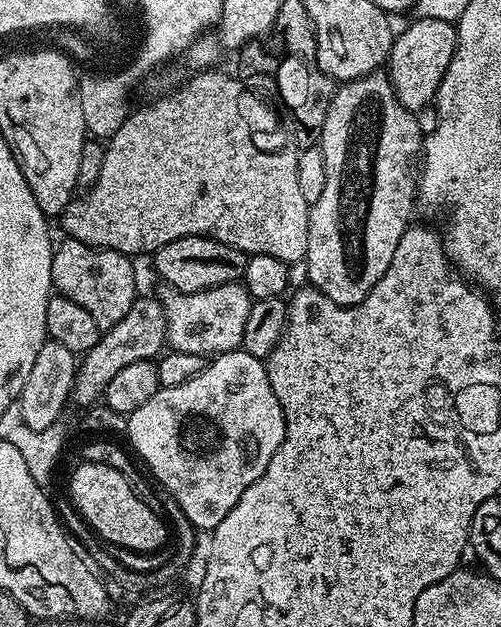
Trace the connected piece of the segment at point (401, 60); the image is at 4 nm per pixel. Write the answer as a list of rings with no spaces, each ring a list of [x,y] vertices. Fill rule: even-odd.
[[[417,17],[406,27],[405,30],[398,32],[393,39],[393,46],[389,52],[387,62],[387,76],[393,84],[393,93],[403,103],[403,107],[414,111],[421,111],[425,104],[432,102],[437,96],[437,89],[441,86],[443,75],[453,58],[453,52],[457,49],[457,27],[452,21],[443,19],[427,19]]]

